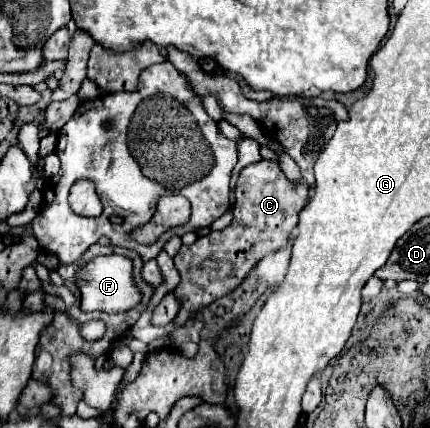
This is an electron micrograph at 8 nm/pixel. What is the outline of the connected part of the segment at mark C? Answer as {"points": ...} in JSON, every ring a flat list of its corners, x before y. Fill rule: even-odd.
{"points":[[260,161,246,167,240,173,234,195,232,223,222,231,198,237,194,245,182,245,174,257,176,269,182,277,178,287,172,291,180,303,180,311,172,321,174,327,182,327,188,319,196,317,200,309,232,293,262,257,284,249,298,223,298,213,308,203,308,187,304,183,290,183,274,161]]}

